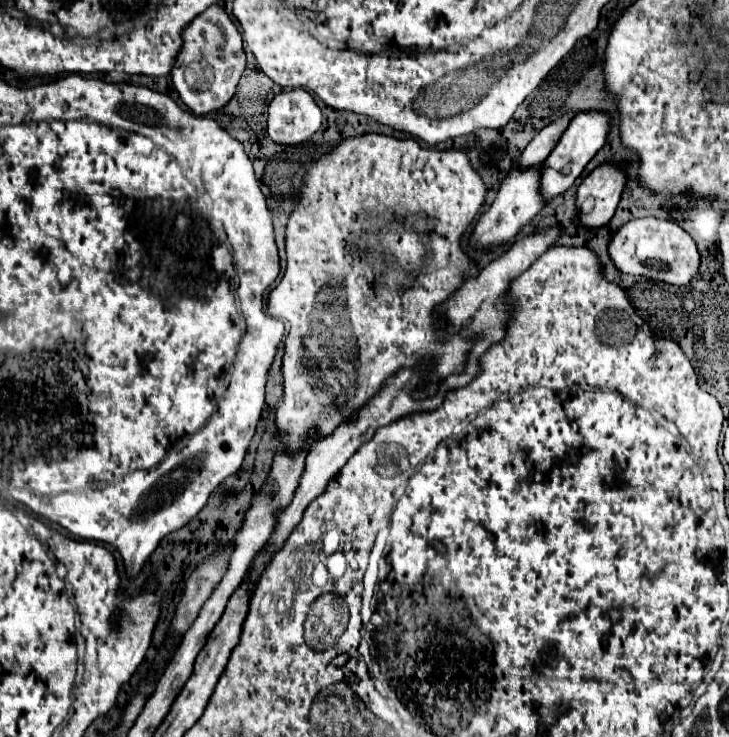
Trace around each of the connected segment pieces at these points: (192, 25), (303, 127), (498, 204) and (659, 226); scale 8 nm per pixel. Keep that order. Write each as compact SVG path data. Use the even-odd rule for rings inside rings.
M213 4L185 26L181 38L183 44L171 68L173 86L181 94L181 100L195 114L207 114L223 108L235 94L235 86L245 70L243 40L237 26L219 4Z
M295 88L277 94L267 112L267 134L277 144L301 144L311 138L321 126L323 114L315 98Z
M541 164L533 168L517 168L517 166L511 168L499 188L495 202L477 222L471 234L471 244L473 246L493 246L493 244L509 242L521 230L521 226L525 226L543 206L545 206L545 198L541 192Z
M639 218L627 222L615 232L609 244L609 254L621 272L661 280L673 286L685 286L699 274L699 250L695 240L669 220Z

